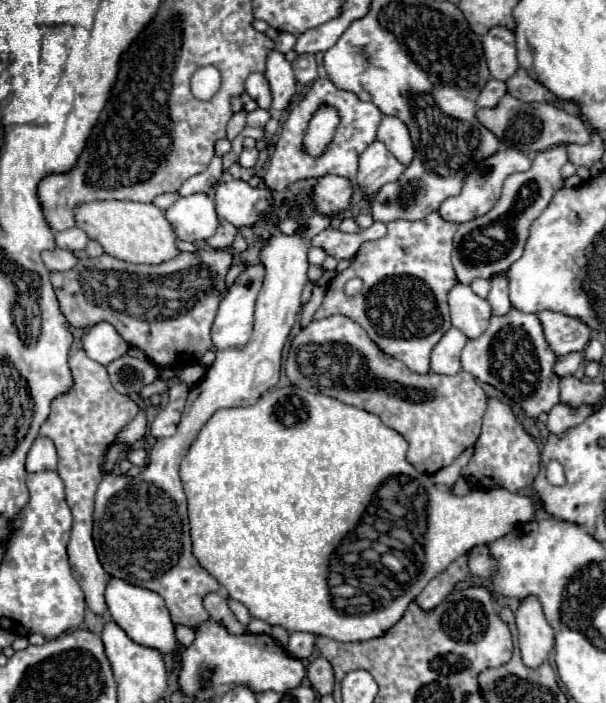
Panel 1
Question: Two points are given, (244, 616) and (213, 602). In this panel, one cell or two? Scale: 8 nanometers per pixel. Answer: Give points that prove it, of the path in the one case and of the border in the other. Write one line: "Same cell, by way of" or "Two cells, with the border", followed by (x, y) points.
Two cells, with the border (228, 597), (228, 605), (230, 606), (232, 613), (234, 613), (234, 615), (238, 618), (238, 621), (242, 622), (242, 625), (246, 626)

